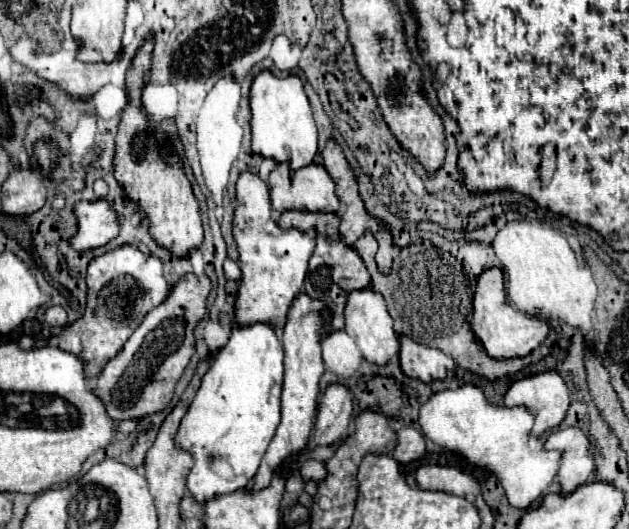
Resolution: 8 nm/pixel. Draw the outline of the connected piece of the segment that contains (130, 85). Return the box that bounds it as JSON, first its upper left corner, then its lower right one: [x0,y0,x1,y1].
[114,35,202,255]

